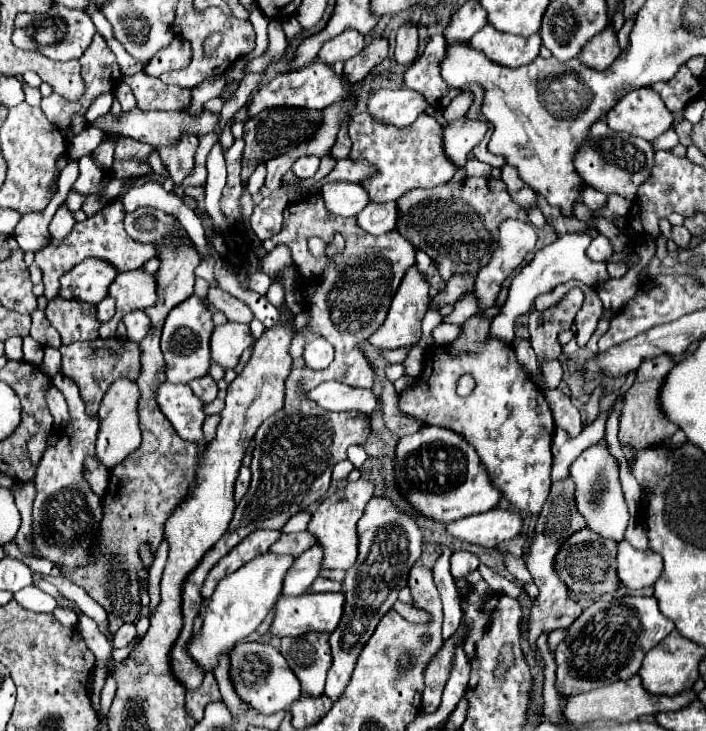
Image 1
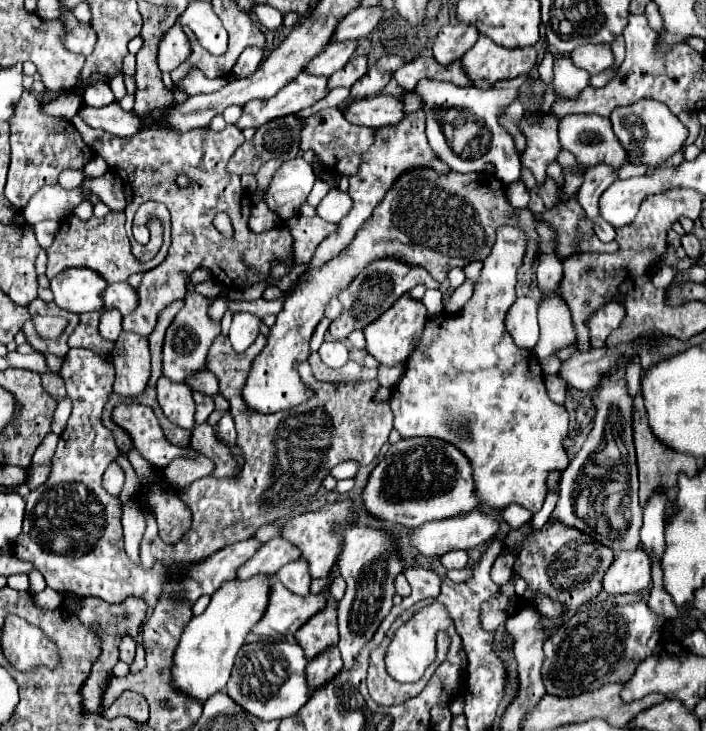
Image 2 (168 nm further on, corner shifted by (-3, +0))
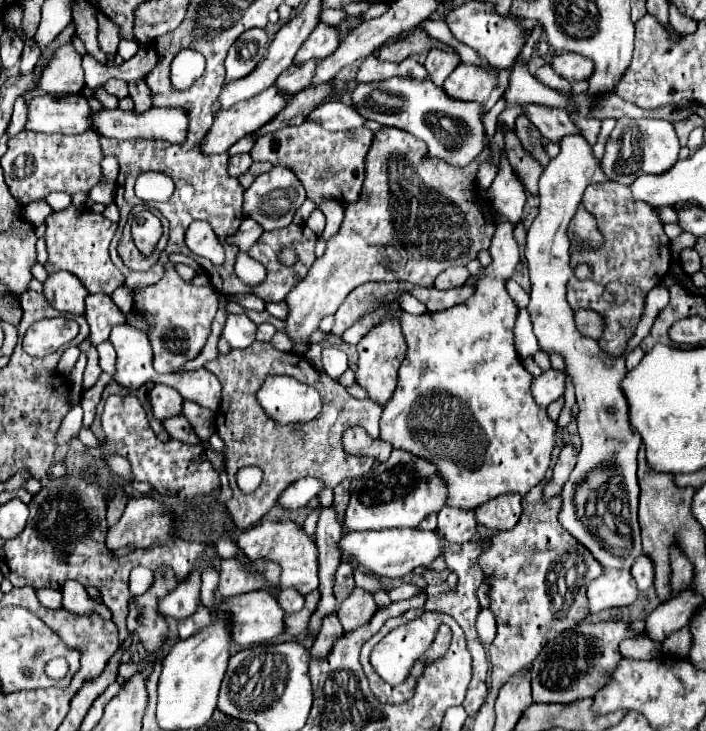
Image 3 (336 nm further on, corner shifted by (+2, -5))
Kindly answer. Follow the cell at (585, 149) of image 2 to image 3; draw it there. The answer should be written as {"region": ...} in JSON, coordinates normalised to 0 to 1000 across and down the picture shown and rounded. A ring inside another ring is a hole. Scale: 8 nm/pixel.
{"region":[[[742,144],[739,152],[754,166],[754,171],[759,171],[762,179],[785,196],[790,196],[799,185],[822,182],[822,176],[807,166],[799,149],[773,146],[773,144]]]}

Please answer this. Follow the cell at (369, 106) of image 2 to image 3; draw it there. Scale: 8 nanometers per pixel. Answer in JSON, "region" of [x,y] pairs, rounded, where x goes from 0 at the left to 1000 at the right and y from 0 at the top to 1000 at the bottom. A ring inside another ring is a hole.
{"region":[[[465,138],[450,144],[433,166],[448,166],[465,179],[490,179],[490,176],[504,176],[516,171],[516,160],[504,155],[499,144],[482,141],[482,138]]]}

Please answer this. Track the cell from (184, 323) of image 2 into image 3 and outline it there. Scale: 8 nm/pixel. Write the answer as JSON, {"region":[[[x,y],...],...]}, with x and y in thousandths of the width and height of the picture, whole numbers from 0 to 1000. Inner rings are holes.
{"region":[[[235,368],[221,390],[190,398],[190,420],[210,442],[210,461],[218,477],[218,505],[224,510],[244,510],[286,480],[297,458],[297,442],[309,425],[309,398],[300,390],[275,393],[246,368]]]}

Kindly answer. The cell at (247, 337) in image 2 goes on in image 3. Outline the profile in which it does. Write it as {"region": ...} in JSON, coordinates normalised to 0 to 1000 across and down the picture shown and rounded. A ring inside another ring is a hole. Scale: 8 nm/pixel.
{"region":[[[348,428],[340,431],[323,431],[320,445],[317,445],[317,464],[331,475],[331,477],[348,477],[360,469],[363,458],[363,445],[348,434]]]}

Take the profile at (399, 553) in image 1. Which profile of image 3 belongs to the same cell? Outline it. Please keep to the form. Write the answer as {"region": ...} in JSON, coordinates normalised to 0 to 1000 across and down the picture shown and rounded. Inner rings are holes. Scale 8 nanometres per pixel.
{"region":[[[501,806],[499,814],[487,822],[487,833],[479,833],[479,844],[484,850],[487,863],[499,863],[516,852],[521,852],[527,847],[527,841],[533,839],[533,825],[527,819],[527,811],[516,808],[516,806]]]}

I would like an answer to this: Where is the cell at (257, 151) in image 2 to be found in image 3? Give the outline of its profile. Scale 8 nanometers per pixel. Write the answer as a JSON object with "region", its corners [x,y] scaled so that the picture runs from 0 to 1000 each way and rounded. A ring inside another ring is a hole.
{"region":[[[351,209],[331,212],[331,215],[326,215],[326,220],[323,220],[323,237],[326,237],[329,242],[340,242],[343,237],[351,234],[354,226],[357,226],[357,215],[354,215]]]}

